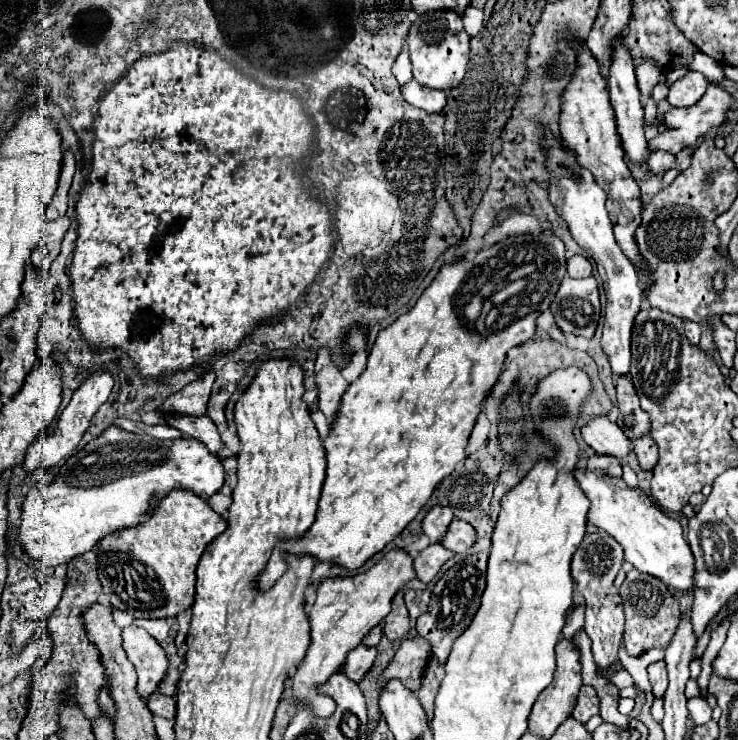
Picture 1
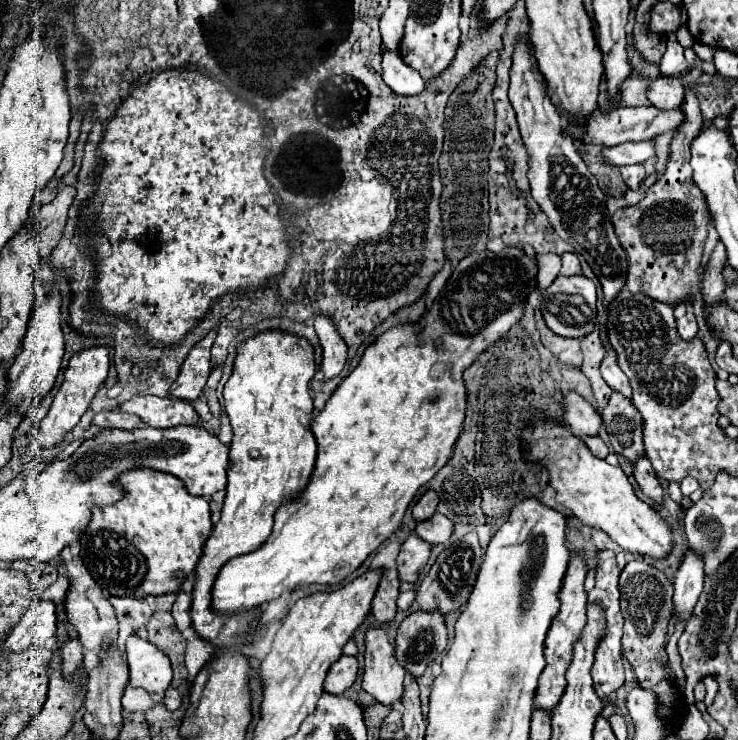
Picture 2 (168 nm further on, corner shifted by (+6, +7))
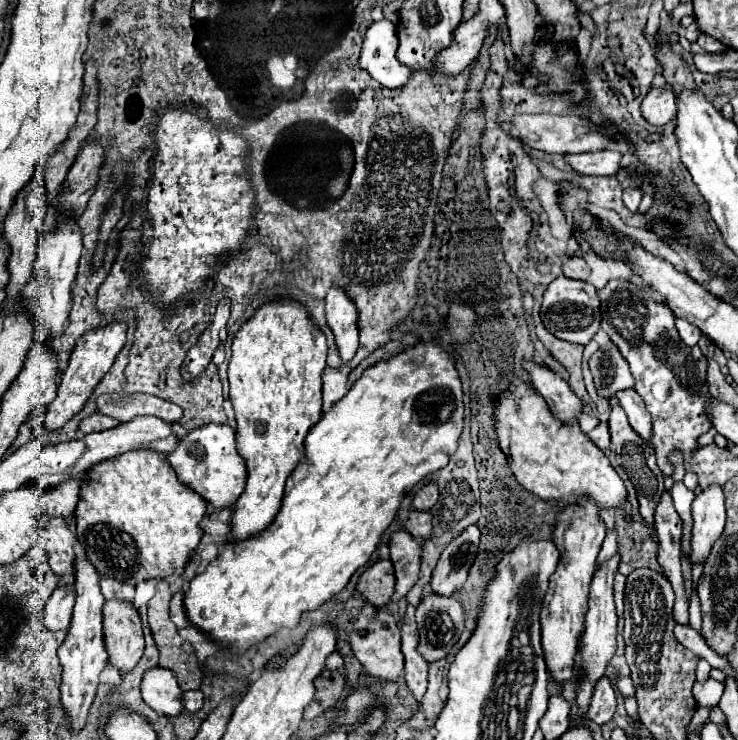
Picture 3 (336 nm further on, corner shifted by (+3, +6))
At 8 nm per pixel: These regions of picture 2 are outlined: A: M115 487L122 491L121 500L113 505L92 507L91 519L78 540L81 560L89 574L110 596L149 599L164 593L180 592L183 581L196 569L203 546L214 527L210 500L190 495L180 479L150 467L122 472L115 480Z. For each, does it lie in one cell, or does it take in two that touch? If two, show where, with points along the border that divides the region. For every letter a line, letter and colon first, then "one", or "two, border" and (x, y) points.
A: one

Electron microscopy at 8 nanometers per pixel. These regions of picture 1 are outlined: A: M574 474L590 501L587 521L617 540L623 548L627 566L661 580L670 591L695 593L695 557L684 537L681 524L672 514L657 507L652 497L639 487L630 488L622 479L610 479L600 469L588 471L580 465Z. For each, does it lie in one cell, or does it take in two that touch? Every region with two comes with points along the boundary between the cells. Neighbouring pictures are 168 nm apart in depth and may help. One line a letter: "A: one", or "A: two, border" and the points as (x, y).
A: one

